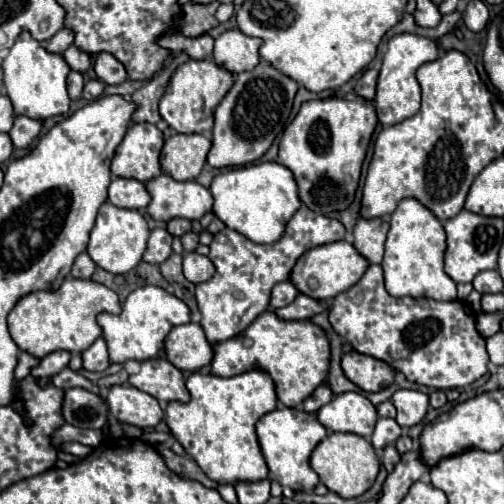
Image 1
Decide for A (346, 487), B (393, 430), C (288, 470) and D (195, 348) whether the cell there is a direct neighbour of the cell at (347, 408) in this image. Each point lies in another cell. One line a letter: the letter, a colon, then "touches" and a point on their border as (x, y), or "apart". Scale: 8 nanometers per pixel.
A: touches (350, 432)
B: touches (373, 428)
C: touches (321, 423)
D: apart

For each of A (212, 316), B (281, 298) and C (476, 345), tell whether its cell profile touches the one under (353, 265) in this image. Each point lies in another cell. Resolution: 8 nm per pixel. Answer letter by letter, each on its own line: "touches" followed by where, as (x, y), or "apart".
A: touches (310, 249)
B: touches (295, 286)
C: touches (350, 286)

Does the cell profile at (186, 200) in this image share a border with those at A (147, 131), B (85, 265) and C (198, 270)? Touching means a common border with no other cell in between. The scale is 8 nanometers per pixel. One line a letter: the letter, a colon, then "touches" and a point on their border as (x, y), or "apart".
A: touches (153, 177)
B: apart
C: apart

